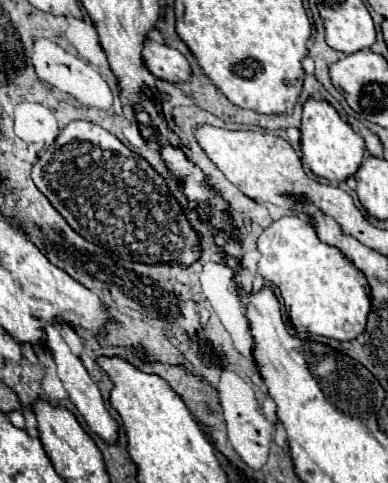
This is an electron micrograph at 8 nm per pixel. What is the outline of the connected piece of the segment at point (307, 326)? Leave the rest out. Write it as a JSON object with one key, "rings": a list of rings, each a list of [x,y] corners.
{"rings":[[[295,214],[283,216],[263,230],[257,248],[261,252],[257,272],[267,284],[279,288],[297,334],[315,334],[345,342],[365,330],[371,308],[365,276],[337,248],[323,244],[309,222]]]}

